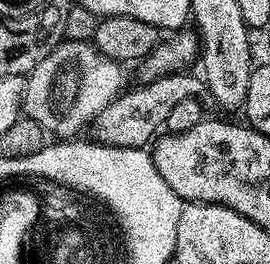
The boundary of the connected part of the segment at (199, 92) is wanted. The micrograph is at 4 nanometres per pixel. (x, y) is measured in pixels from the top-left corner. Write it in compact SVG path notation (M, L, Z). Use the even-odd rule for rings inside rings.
M193 73L159 77L150 83L137 85L134 91L129 89L118 95L117 99L111 101L111 105L107 105L103 113L99 113L93 120L92 138L107 147L145 147L154 138L153 130L165 124L167 113L171 113L178 101L201 99L206 94L204 78L189 74Z

